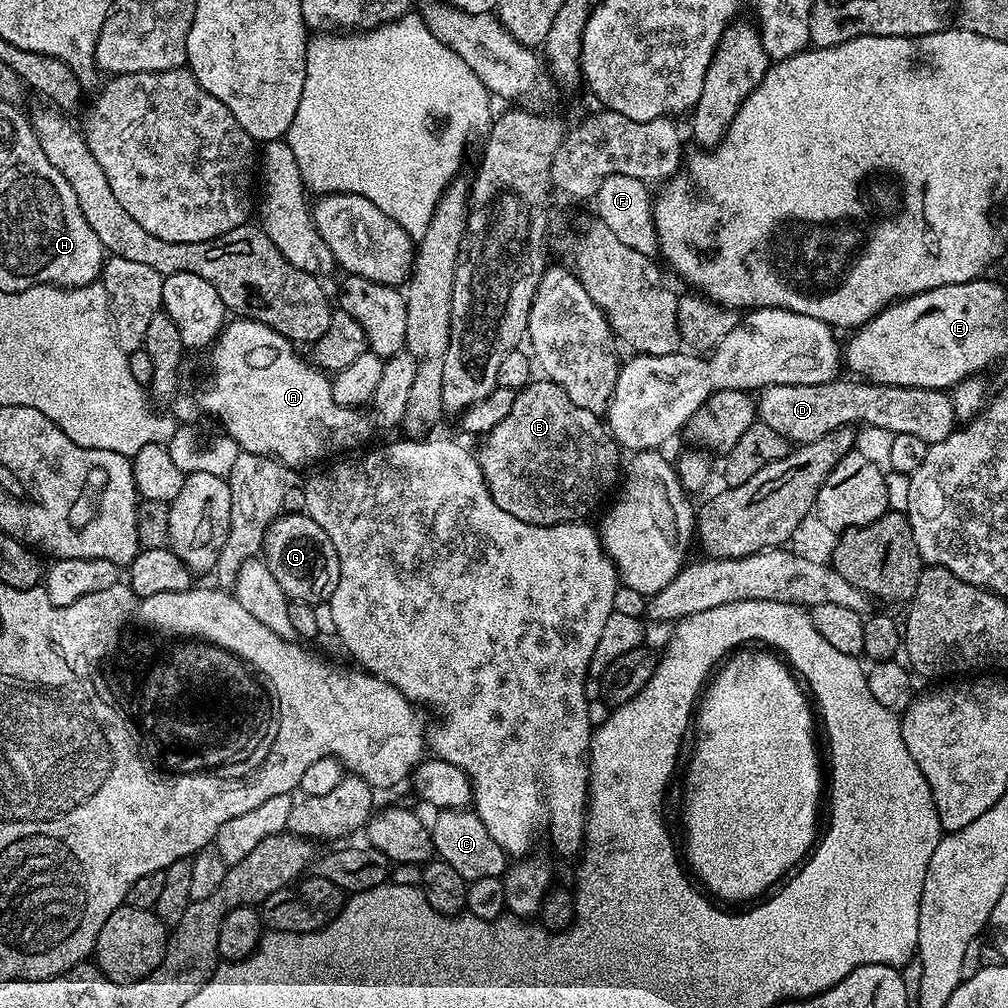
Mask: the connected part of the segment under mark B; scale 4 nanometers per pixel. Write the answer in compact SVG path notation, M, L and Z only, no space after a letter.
M547 378L533 379L515 395L510 414L479 441L480 452L475 453L494 502L506 514L514 514L527 524L566 524L587 517L584 515L607 494L612 479L622 472L622 462L620 466L619 458L612 456L605 421L595 412L574 406L566 390Z

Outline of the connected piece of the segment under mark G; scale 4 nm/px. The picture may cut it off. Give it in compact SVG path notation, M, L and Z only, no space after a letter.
M285 511L273 521L265 535L262 556L289 601L301 600L315 606L332 599L340 577L338 550L334 550L330 534L303 511Z

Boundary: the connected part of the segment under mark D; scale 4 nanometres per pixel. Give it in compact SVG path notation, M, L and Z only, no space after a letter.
M837 378L829 384L802 386L801 384L772 384L759 393L756 403L756 414L759 423L770 426L793 445L799 446L818 442L826 434L836 428L845 426L867 426L888 430L894 436L911 434L912 437L922 438L924 443L937 444L942 442L957 427L951 395L939 388L911 388L910 386L886 386L885 384L870 384L860 378Z

